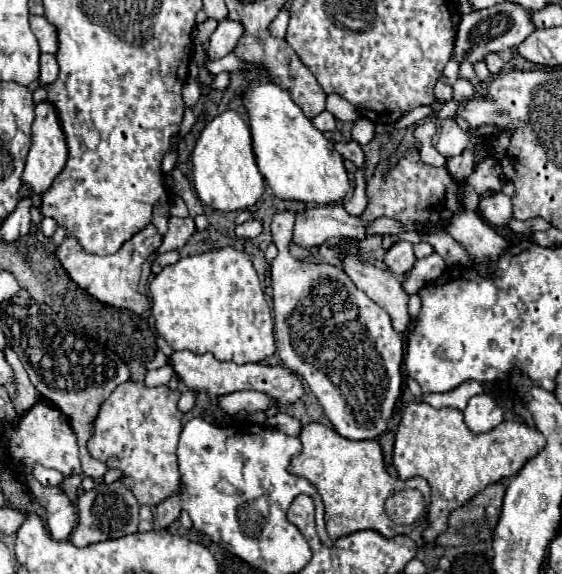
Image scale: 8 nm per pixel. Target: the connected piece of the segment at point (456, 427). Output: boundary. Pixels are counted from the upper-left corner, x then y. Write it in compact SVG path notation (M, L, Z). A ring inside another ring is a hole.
M411 402L401 418L401 424L395 434L395 454L393 454L393 466L397 468L397 474L401 480L421 476L431 486L431 506L427 514L427 528L421 532L421 538L425 544L435 544L437 536L447 532L447 520L449 514L457 508L463 508L469 500L473 500L483 488L489 484L495 484L503 478L513 478L529 460L533 460L539 450L545 448L543 434L529 428L521 420L503 420L497 428L485 434L473 434L465 422L463 414L455 408L431 408L423 402Z

